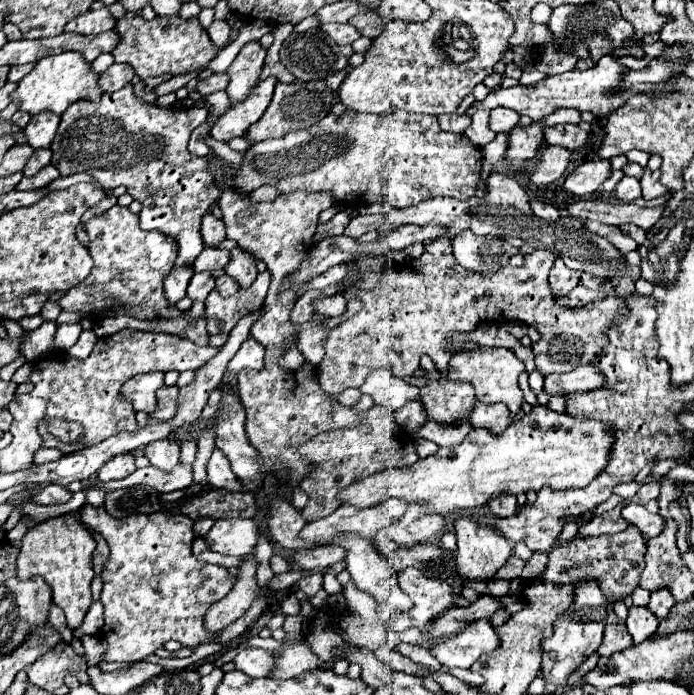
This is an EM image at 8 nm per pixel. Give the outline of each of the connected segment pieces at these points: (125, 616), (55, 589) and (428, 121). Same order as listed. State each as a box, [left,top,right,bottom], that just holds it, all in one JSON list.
[[80,503,236,661],[16,515,96,629],[232,111,482,209]]

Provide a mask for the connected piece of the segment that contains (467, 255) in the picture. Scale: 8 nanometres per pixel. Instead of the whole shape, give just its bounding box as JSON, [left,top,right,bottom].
[452,229,518,271]

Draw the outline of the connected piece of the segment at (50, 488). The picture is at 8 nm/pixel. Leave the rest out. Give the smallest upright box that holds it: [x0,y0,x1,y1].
[32,485,72,505]

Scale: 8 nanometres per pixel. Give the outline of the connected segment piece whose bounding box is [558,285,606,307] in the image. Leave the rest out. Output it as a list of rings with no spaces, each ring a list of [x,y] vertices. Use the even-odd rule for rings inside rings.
[[[578,285],[570,295],[560,297],[558,299],[558,305],[562,305],[562,307],[584,307],[584,305],[594,303],[594,301],[600,301],[604,297],[606,297],[606,293],[602,293],[602,291],[590,291],[586,287]]]

